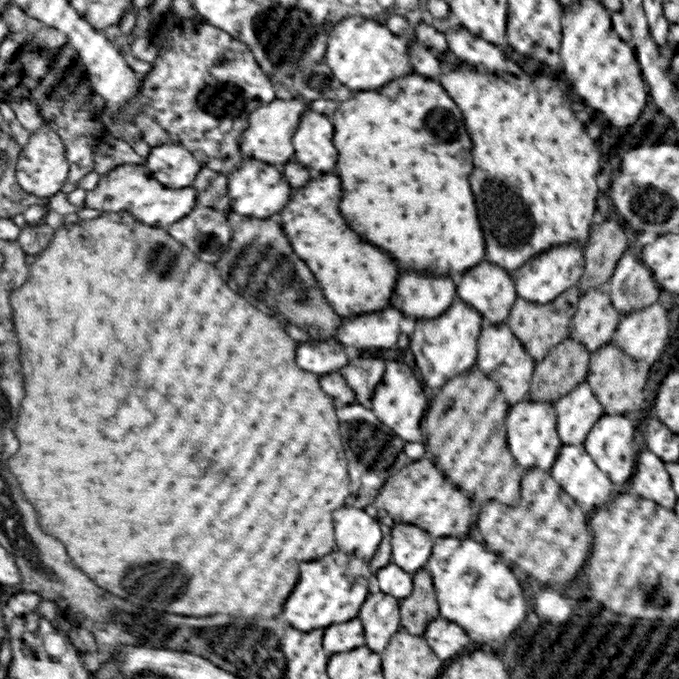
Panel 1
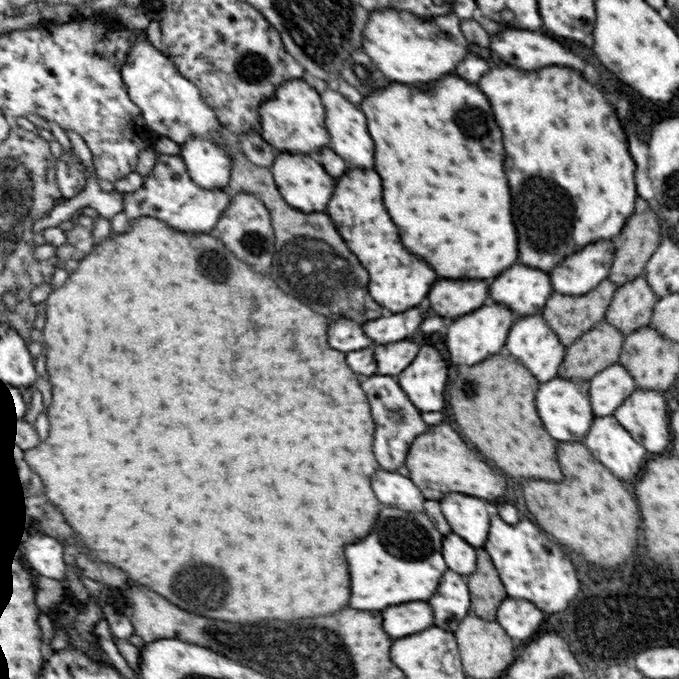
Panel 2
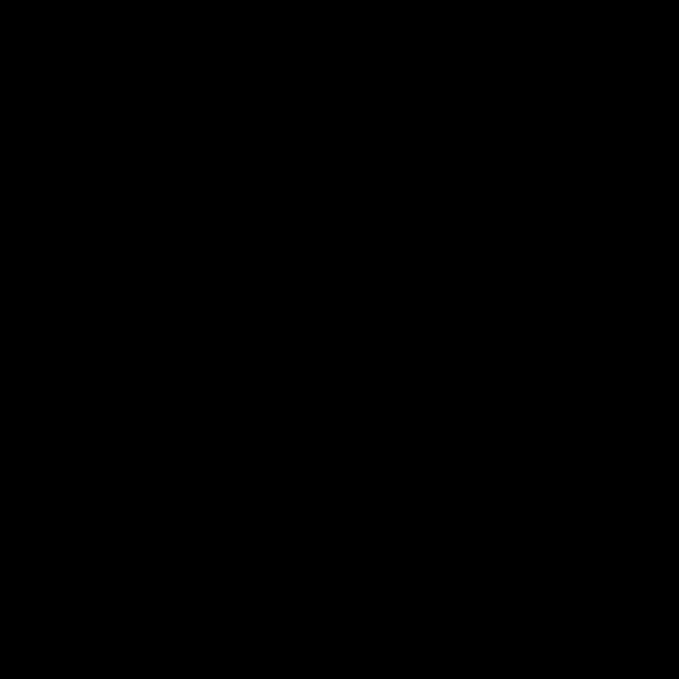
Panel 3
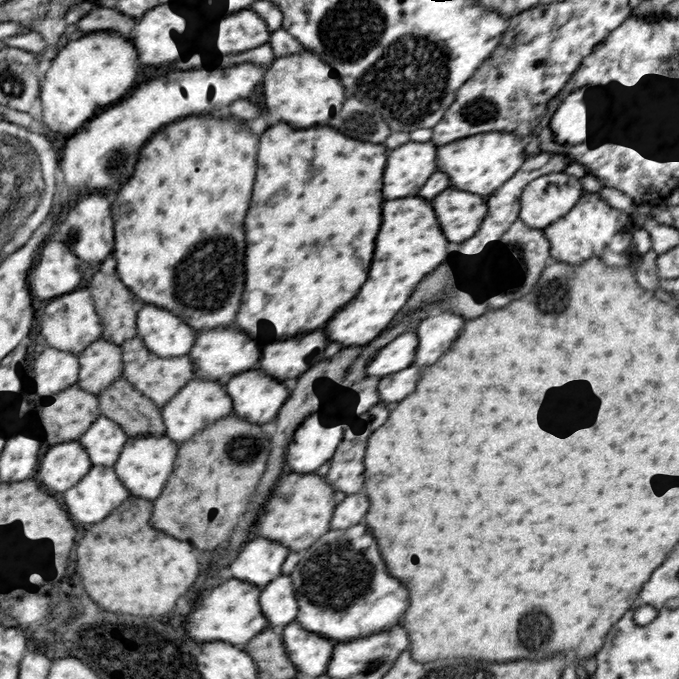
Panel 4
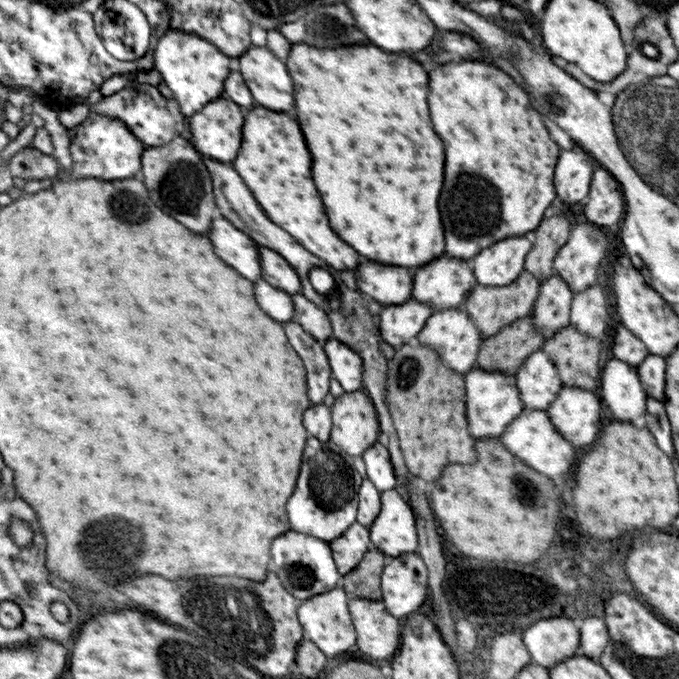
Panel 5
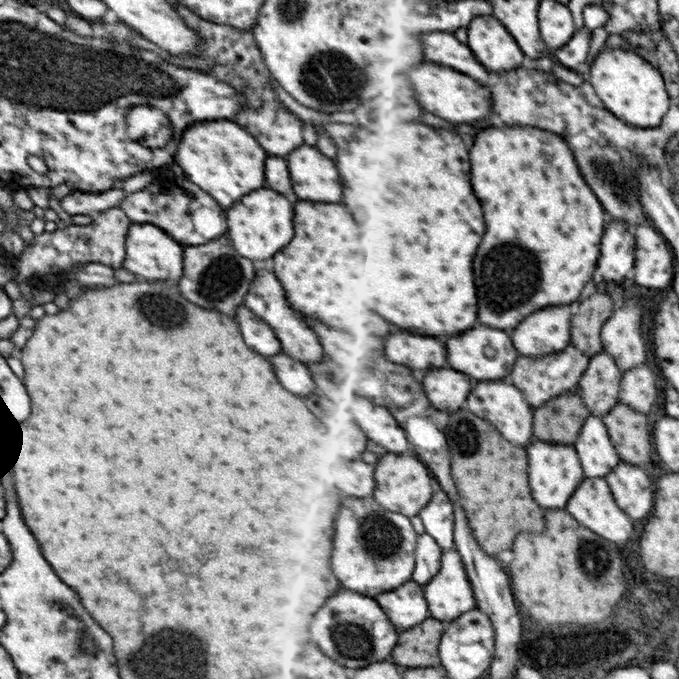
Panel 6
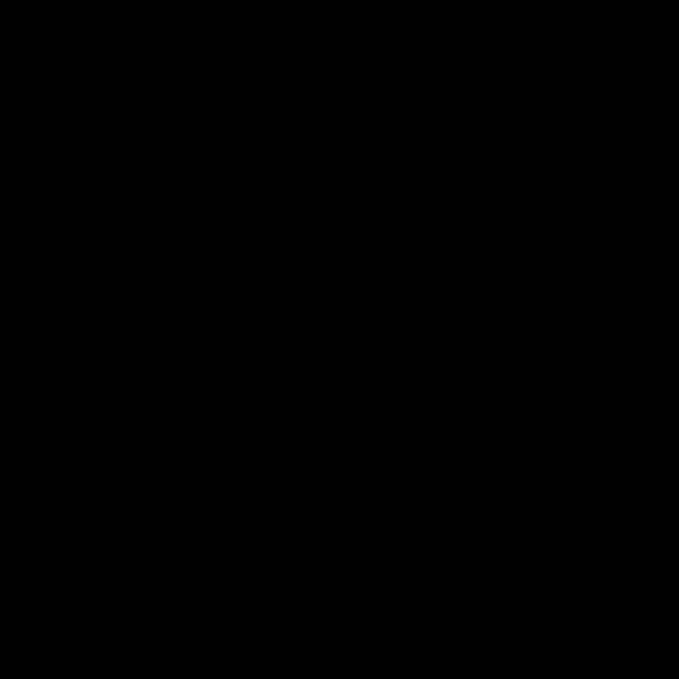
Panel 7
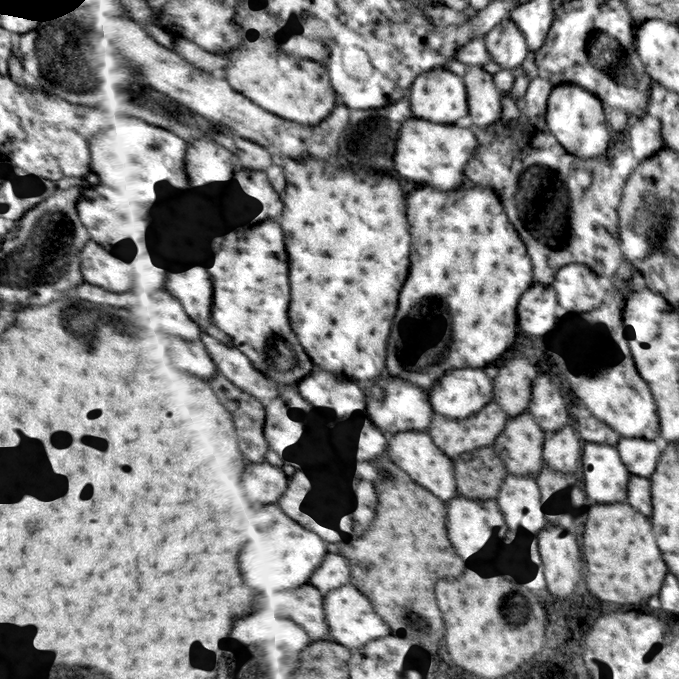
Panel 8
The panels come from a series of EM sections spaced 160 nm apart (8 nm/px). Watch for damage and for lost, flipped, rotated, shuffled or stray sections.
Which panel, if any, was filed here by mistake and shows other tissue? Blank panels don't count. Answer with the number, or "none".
none

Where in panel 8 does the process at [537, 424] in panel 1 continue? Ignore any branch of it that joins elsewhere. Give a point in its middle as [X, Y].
[477, 528]

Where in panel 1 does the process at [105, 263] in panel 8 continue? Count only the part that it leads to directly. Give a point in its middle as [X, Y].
[132, 188]

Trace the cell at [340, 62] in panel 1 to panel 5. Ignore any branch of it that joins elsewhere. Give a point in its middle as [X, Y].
[392, 20]

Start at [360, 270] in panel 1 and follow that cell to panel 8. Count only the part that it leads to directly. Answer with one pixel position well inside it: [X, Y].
[251, 278]

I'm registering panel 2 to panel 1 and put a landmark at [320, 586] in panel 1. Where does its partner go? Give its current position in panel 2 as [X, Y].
[380, 569]

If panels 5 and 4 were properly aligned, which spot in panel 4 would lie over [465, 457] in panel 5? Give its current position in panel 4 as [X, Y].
[165, 531]

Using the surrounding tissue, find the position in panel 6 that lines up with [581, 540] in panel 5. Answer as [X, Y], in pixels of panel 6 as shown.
[646, 591]

